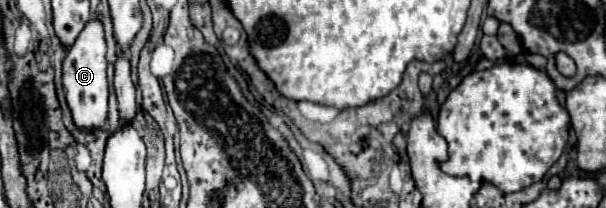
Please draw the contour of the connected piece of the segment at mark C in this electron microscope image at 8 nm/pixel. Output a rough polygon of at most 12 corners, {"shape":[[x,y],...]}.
{"shape":[[97,17],[63,61],[73,121],[107,121],[105,33]]}

